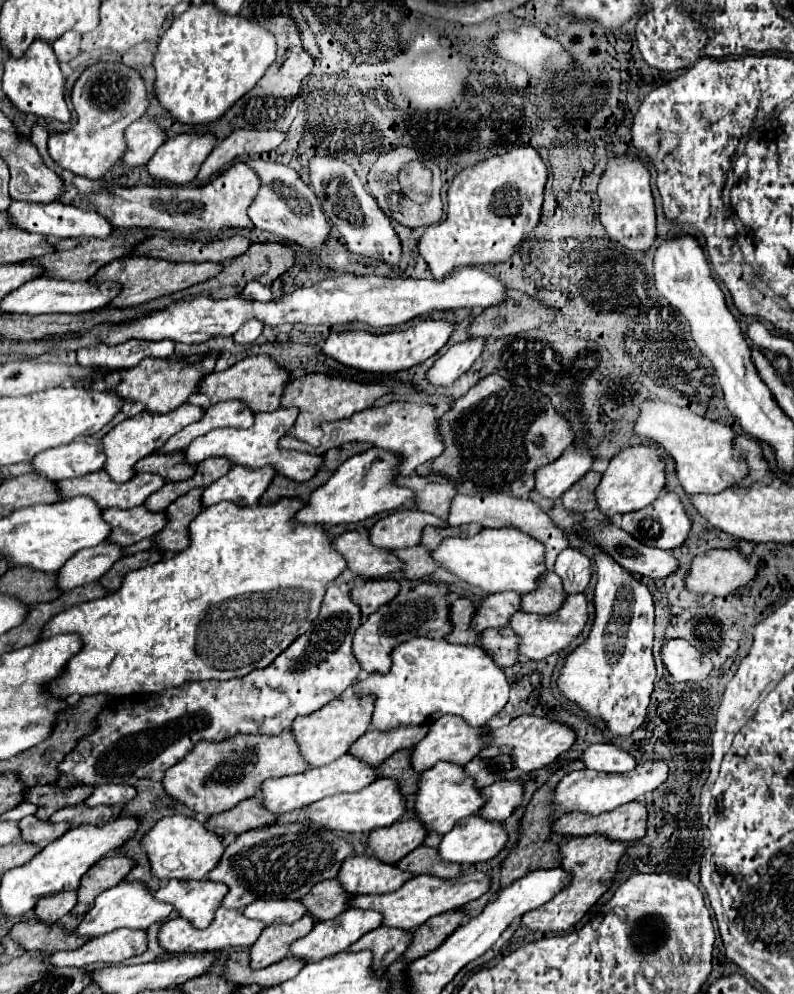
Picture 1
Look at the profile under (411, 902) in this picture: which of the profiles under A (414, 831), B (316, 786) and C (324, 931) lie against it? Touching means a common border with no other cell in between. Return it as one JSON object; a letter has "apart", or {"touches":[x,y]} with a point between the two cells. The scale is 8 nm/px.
{"A":"apart","B":"apart","C":{"touches":[368,909]}}

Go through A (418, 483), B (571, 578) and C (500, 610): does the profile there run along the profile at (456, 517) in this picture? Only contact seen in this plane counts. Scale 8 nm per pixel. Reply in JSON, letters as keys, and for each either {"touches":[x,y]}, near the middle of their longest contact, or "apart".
{"A":{"touches":[450,505]},"B":{"touches":[557,556]},"C":"apart"}

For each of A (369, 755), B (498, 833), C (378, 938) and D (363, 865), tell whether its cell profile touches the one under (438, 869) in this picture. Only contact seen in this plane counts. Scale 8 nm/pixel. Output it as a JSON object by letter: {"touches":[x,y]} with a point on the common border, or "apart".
{"A":"apart","B":{"touches":[446,861]},"C":"apart","D":{"touches":[403,870]}}

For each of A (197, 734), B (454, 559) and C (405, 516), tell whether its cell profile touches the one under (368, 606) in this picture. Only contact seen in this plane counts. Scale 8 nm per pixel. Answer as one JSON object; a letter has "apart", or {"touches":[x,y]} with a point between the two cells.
{"A":{"touches":[355,603]},"B":"apart","C":"apart"}

